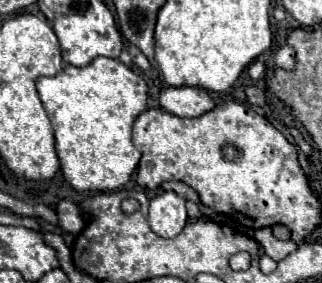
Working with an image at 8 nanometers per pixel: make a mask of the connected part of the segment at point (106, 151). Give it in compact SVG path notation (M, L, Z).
M96 58L84 68L66 66L60 74L36 80L38 96L54 126L62 174L78 192L110 192L124 186L140 162L132 144L132 124L148 108L144 78L120 60Z

